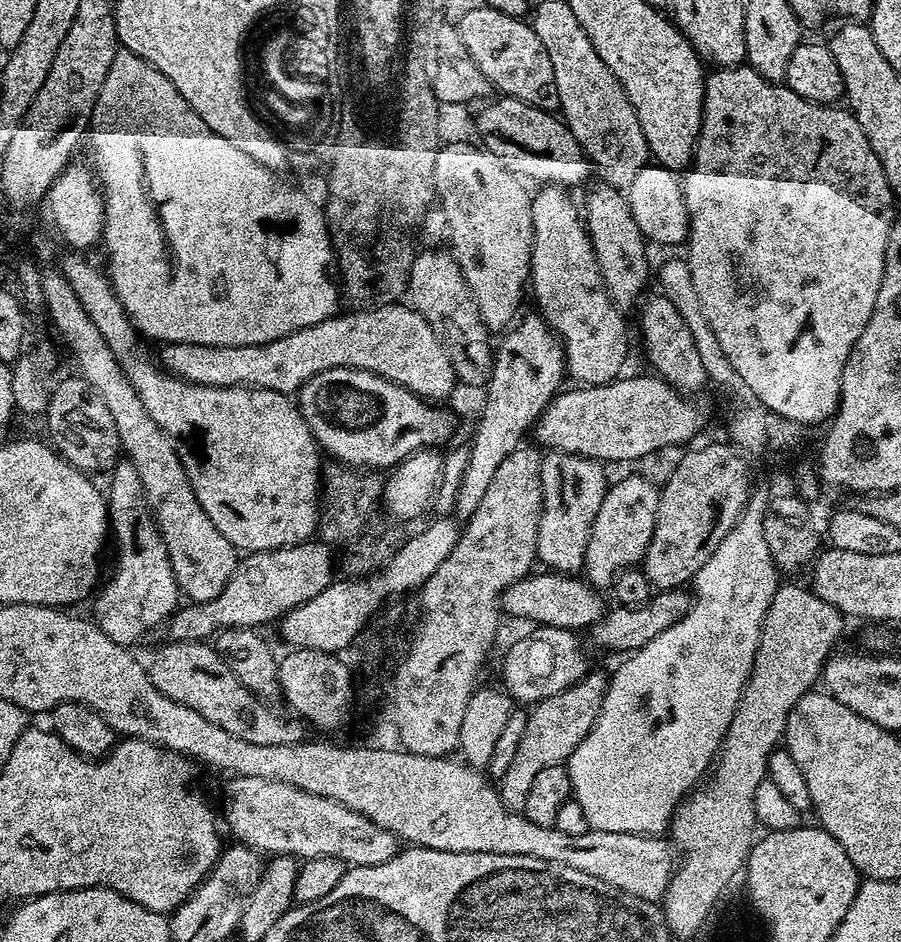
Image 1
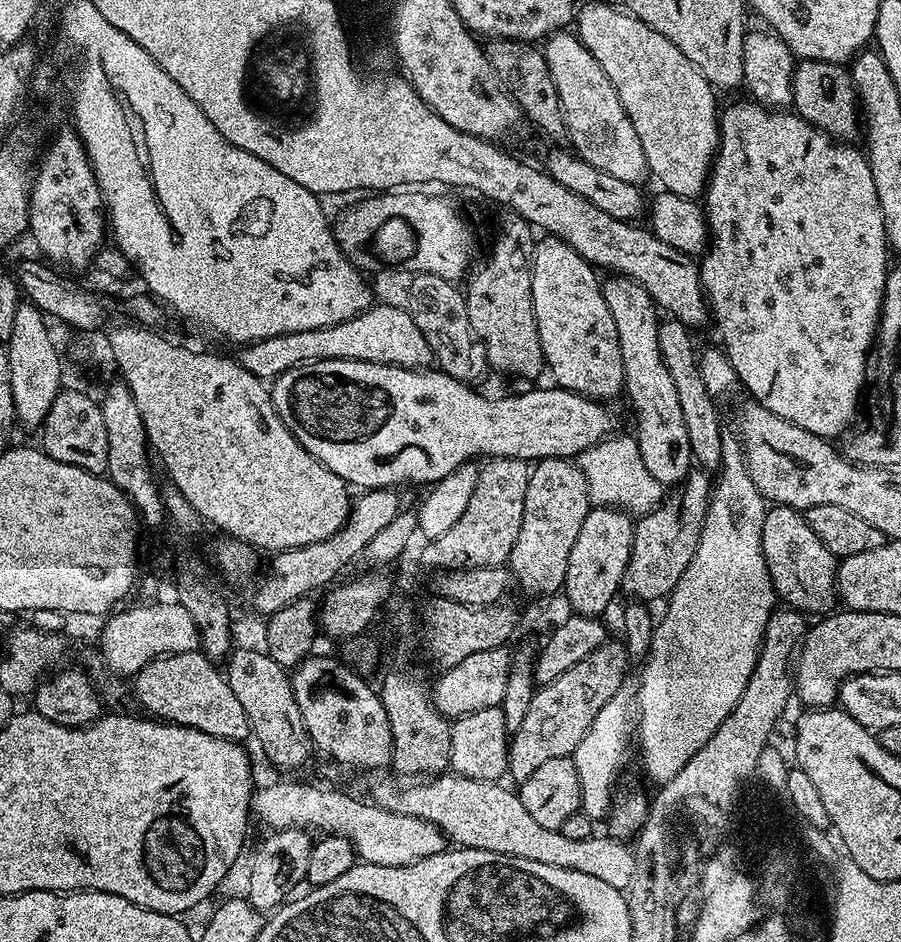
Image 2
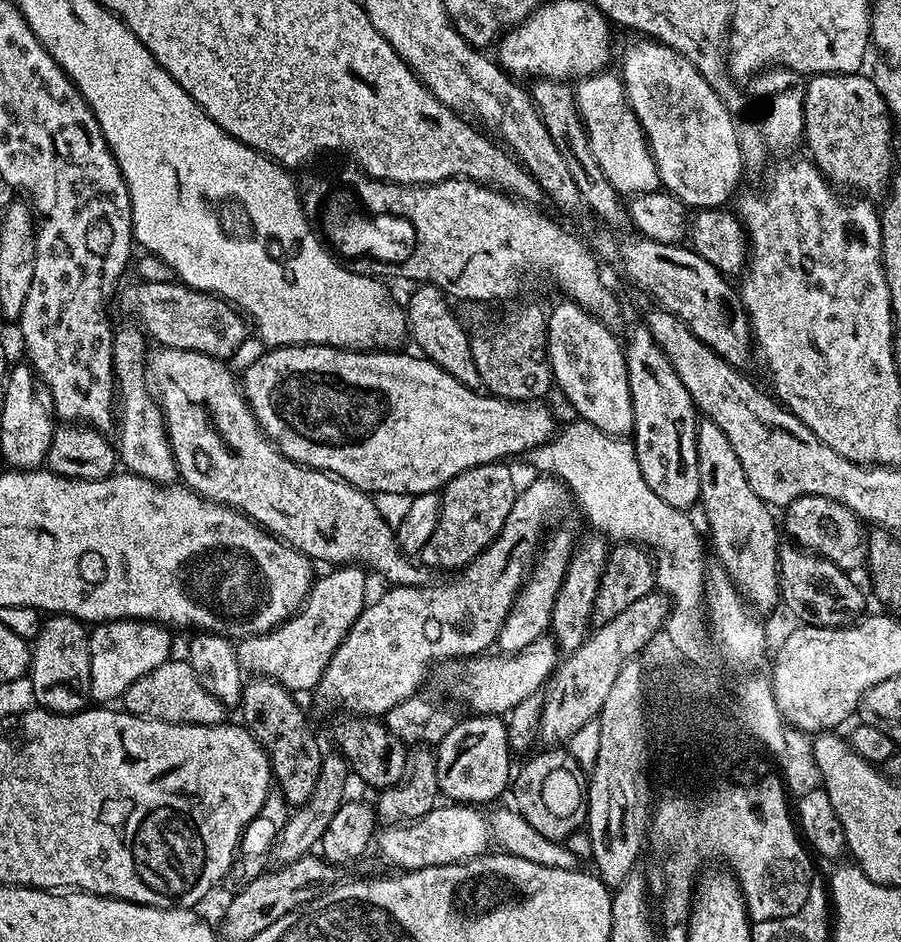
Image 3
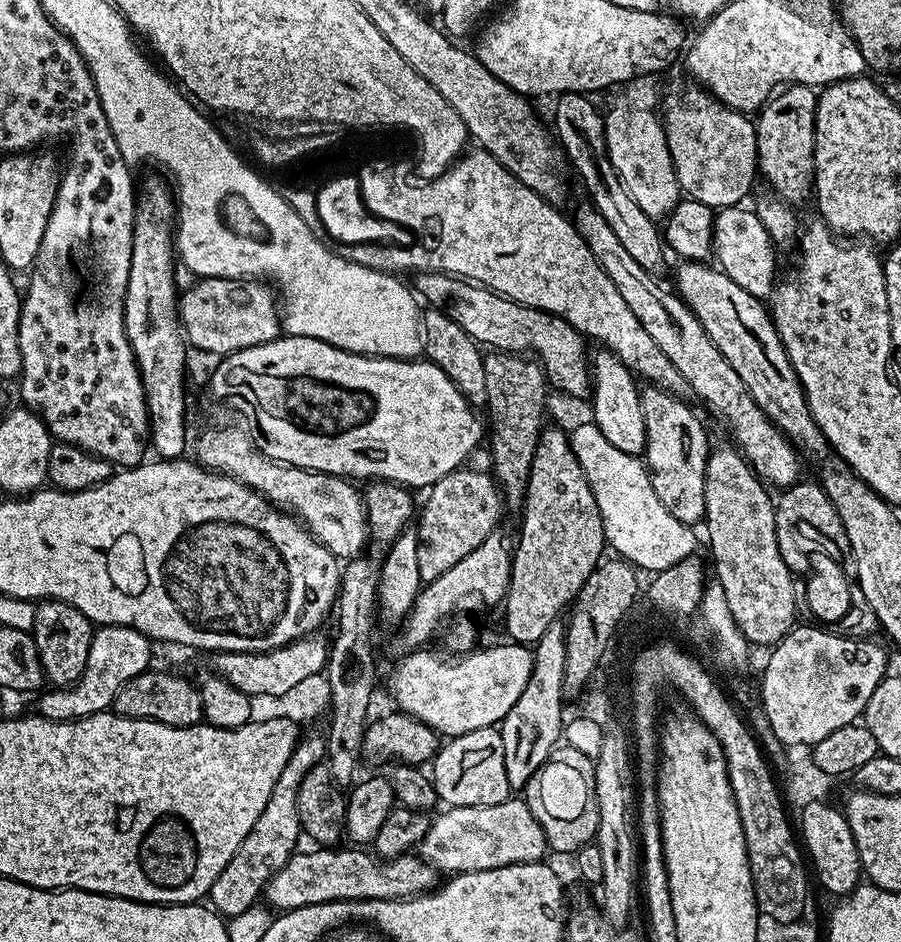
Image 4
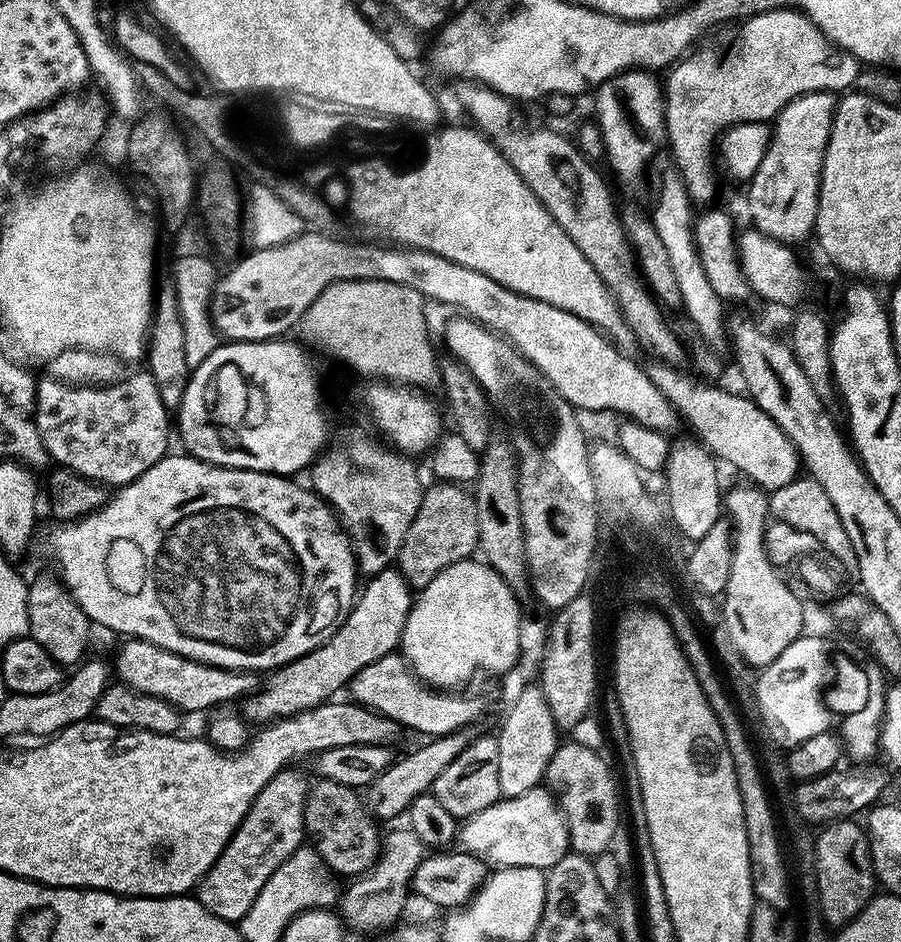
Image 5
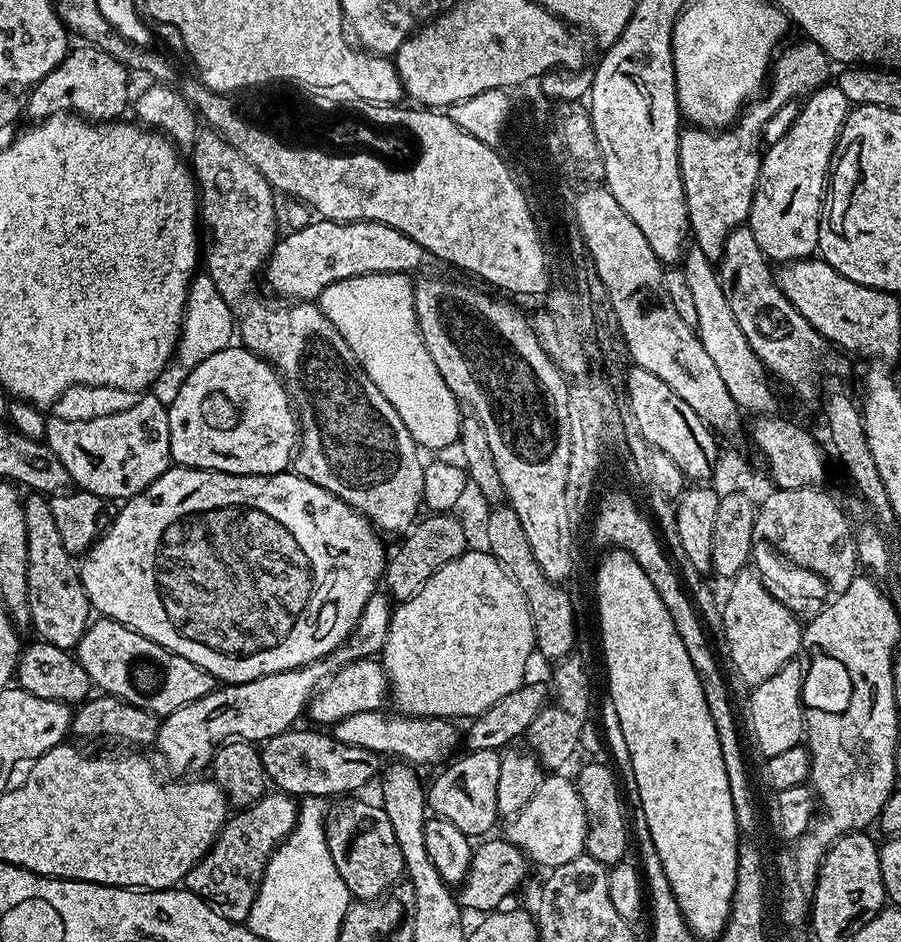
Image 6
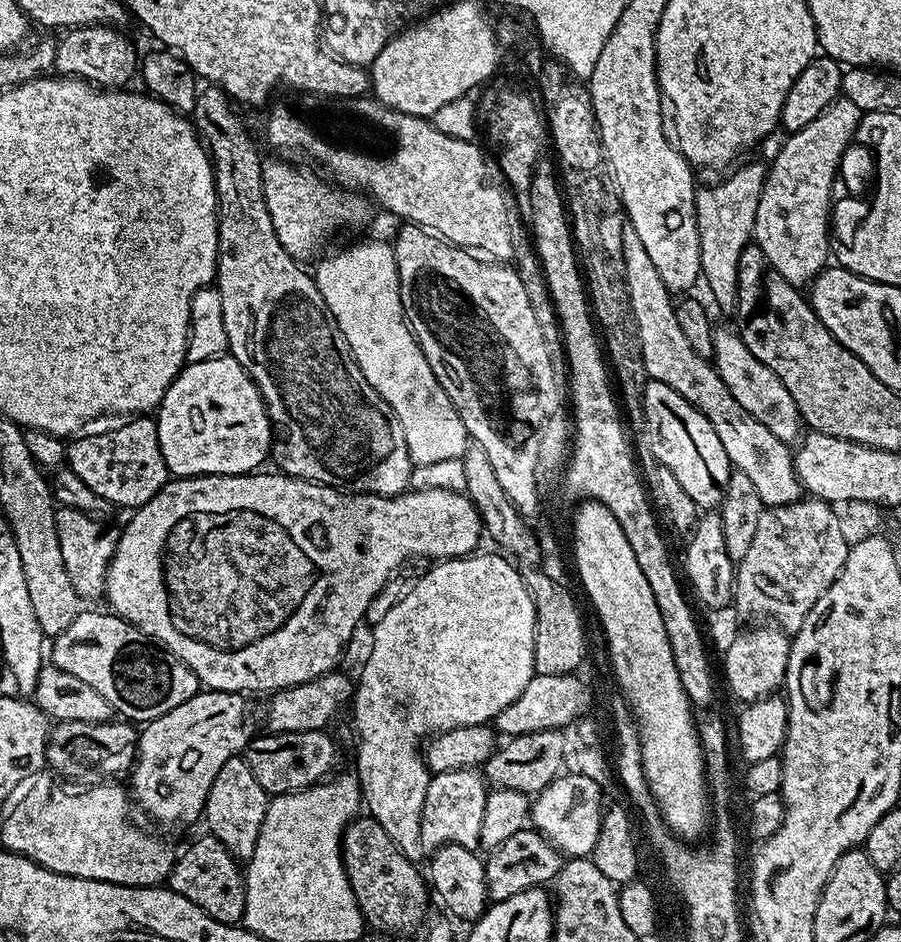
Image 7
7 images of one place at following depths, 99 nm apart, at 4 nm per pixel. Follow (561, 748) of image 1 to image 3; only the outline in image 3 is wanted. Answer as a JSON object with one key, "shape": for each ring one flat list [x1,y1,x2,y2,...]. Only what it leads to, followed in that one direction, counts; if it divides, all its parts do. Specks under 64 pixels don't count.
{"shape":[[653,590,638,598,638,602,626,606,626,610,610,618,610,622,599,625,582,642,582,646,578,646,578,650,567,653,561,659,543,695,540,740,548,743,545,745,567,745,572,736,582,730,582,726,593,723,599,717,602,702,606,702,608,693,618,678,618,670,622,670,626,661,633,659,643,650,656,631,665,627,669,607,669,597,659,590]]}

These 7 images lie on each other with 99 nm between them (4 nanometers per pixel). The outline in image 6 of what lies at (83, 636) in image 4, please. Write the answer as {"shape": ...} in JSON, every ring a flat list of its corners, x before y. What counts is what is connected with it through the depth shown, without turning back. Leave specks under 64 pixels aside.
{"shape":[[32,494,29,495,30,498,27,497,23,501,24,510,25,510,25,518,26,518,26,543,27,543,27,557,29,559,28,569,26,570,26,580,29,583,29,610,30,610,30,618,32,619,30,628,31,631,36,631,35,634,39,639,45,640,50,646,58,646,59,648,67,648,69,650,75,649,77,642,82,638,82,634,87,630,88,625,90,623,90,615,88,616,88,612,90,613,90,605,88,602,88,595,86,594,86,590,82,586,82,582,80,581,80,570,77,564,77,561,74,559,71,554,66,550,66,546,62,546,62,537,58,534,58,526,54,523,54,514,50,514,50,506,48,505,48,500,45,499,43,495,40,494]]}

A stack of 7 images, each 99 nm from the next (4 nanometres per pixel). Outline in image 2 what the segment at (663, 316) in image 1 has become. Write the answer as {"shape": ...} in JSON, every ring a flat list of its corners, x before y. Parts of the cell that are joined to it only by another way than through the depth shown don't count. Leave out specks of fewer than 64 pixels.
{"shape":[[664,318,658,330,658,350,662,350,662,360,670,370,670,378,674,378,674,386,678,389,678,402,682,405,682,418,686,421,686,430,690,434,690,450,693,461,701,469,716,470,723,462,722,438,725,429,720,429,720,412,716,409,717,397,706,390,706,382,702,382,697,345,692,345,689,325,680,320]]}

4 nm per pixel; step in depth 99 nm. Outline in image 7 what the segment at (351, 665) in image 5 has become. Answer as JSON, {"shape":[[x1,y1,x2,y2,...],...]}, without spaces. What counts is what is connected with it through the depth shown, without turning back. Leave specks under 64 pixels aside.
{"shape":[[201,690,194,698,182,702,182,706,174,706,166,714,147,721,138,736,136,762,130,769,132,784,130,796,136,800,156,820,165,820,172,824,181,820,184,824,199,821,204,815,204,803,210,794,210,786,214,782,218,770,222,770,222,762,241,755,244,747,254,735,254,729,248,725,248,704,238,692,213,692]]}

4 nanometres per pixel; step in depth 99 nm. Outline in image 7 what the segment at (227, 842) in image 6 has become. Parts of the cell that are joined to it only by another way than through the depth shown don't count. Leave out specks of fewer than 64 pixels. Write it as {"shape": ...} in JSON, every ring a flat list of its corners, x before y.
{"shape":[[203,834,188,849,176,857,172,873,166,881,167,887,182,894,194,906,198,906,207,916,223,924,239,925,244,919,246,906,246,876,241,865,211,834]]}

